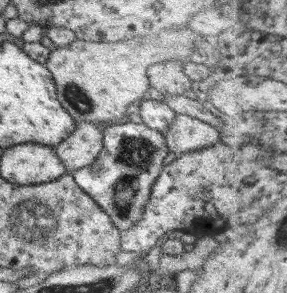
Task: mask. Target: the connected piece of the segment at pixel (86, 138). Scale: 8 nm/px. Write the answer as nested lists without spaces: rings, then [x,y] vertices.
[[[77,123],[72,134],[53,146],[54,155],[70,172],[92,164],[102,148],[100,124]]]

